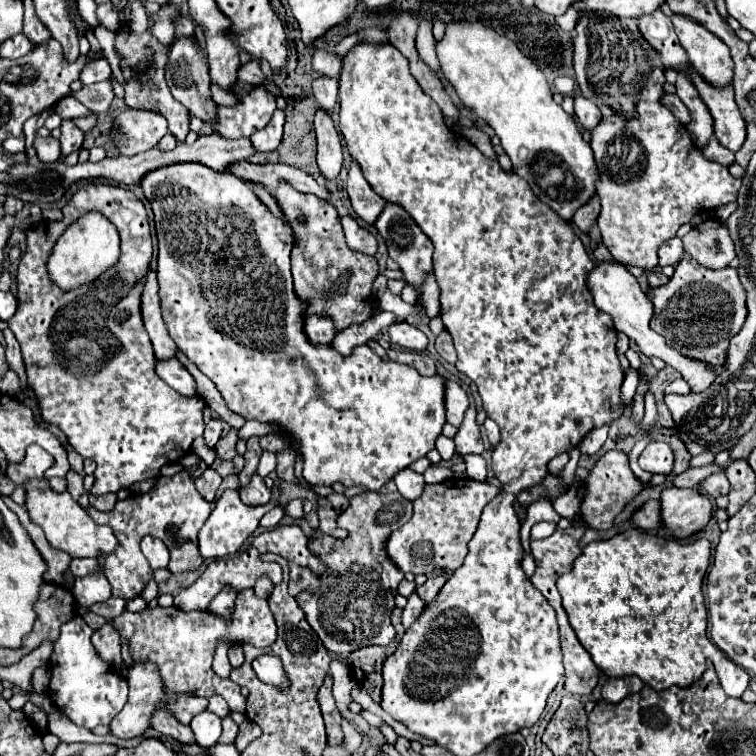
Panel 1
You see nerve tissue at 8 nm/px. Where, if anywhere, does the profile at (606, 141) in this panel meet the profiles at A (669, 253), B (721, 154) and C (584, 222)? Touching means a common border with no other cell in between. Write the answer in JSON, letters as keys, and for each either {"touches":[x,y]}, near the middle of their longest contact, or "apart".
{"A":{"touches":[660,246]},"B":{"touches":[712,160]},"C":{"touches":[600,207]}}

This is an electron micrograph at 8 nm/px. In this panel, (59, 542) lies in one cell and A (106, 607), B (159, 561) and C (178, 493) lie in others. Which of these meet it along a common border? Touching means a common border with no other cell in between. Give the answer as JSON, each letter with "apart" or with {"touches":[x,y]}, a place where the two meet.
{"A":"apart","B":"apart","C":{"touches":[104,525]}}

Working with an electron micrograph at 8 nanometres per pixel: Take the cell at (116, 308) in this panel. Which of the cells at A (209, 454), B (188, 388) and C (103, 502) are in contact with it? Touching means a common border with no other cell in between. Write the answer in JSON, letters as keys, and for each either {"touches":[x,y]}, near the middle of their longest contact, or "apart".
{"A":{"touches":[194,440]},"B":{"touches":[169,385]},"C":{"touches":[103,494]}}

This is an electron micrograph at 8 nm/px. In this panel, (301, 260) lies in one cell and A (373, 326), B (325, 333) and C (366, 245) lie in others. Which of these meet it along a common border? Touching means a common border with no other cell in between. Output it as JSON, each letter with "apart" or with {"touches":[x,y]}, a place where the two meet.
{"A":{"touches":[353,324]},"B":{"touches":[324,316]},"C":{"touches":[347,243]}}

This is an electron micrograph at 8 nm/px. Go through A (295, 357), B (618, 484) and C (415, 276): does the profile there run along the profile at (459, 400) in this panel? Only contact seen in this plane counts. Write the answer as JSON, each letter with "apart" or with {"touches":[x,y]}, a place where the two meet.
{"A":{"touches":[444,400]},"B":"apart","C":"apart"}

